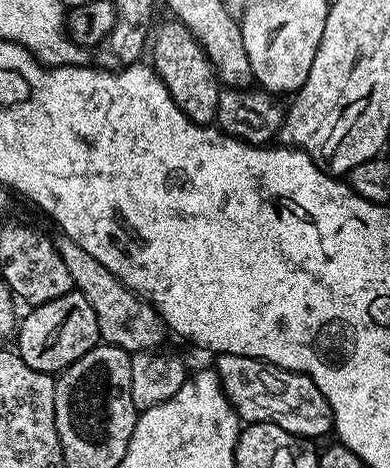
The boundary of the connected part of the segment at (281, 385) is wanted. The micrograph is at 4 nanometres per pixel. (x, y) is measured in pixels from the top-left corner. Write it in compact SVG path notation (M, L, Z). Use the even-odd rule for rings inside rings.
M235 354L217 355L214 361L214 370L221 380L226 399L243 423L274 422L289 434L307 440L328 434L333 429L331 406L310 377L282 370L262 359Z

